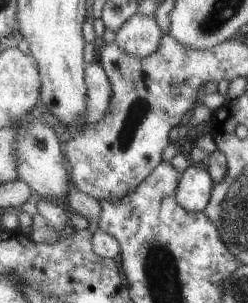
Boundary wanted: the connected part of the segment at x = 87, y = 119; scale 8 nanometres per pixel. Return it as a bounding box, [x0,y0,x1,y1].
[83,60,115,125]

